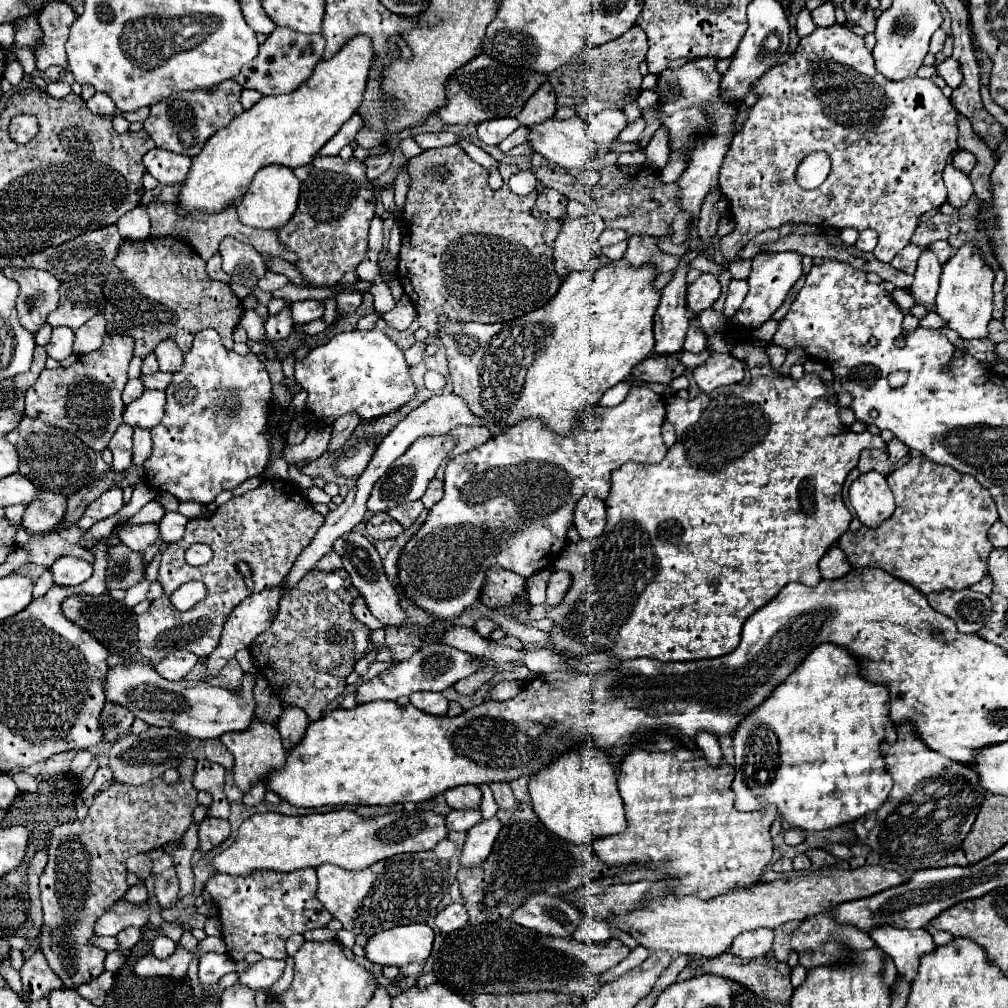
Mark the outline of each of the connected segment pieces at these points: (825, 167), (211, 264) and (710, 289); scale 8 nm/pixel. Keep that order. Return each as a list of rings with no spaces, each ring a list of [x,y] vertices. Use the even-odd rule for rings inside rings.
[[[812,152],[800,162],[796,170],[796,180],[802,188],[816,188],[828,178],[830,170],[829,155],[826,152]]]
[[[216,254],[216,256],[212,256],[210,260],[208,260],[208,276],[212,278],[212,280],[220,280],[220,282],[228,282],[228,274],[222,270],[222,258],[220,258],[220,254]]]
[[[702,274],[696,282],[688,284],[686,292],[686,306],[692,312],[702,312],[710,308],[720,296],[720,284],[714,274]]]

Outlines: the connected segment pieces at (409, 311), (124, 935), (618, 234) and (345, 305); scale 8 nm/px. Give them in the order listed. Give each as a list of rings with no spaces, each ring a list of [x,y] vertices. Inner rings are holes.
[[[400,296],[396,308],[394,308],[392,312],[384,314],[382,318],[384,318],[392,328],[396,328],[396,330],[406,330],[406,328],[414,322],[416,310],[414,310],[412,302],[408,300],[408,296]]]
[[[134,926],[124,928],[124,930],[116,936],[116,938],[120,940],[120,952],[128,954],[130,948],[140,940],[140,936],[142,936],[142,930],[140,930],[140,928],[134,928]]]
[[[606,228],[606,230],[600,234],[598,242],[600,242],[600,246],[610,246],[610,244],[622,242],[622,240],[626,240],[626,238],[628,238],[628,234],[626,234],[624,230],[610,230],[610,228]]]
[[[342,292],[340,296],[336,296],[336,302],[340,308],[340,316],[346,316],[346,314],[352,314],[360,306],[362,294],[360,292]]]

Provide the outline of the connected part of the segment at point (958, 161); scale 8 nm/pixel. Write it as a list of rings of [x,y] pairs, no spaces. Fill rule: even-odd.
[[[960,150],[956,156],[954,156],[954,164],[958,170],[962,172],[970,172],[974,166],[976,166],[976,156],[972,152],[966,152],[966,150]]]

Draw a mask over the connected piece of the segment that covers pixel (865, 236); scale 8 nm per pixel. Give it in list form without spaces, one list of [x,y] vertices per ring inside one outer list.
[[[868,228],[868,230],[860,232],[856,248],[860,248],[862,252],[872,252],[876,248],[876,242],[878,242],[878,234],[872,228]]]

